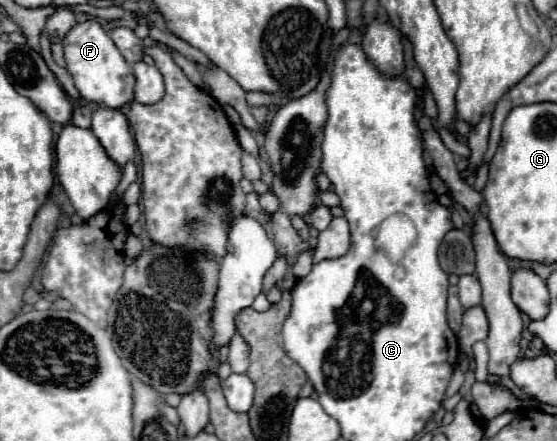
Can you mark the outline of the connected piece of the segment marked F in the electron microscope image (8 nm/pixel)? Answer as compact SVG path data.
M95 20L75 24L71 32L63 38L63 48L67 70L73 76L75 88L79 90L85 102L101 104L107 108L121 108L133 100L133 68L125 62L125 58L121 56L109 34L101 28L101 24L97 24Z

